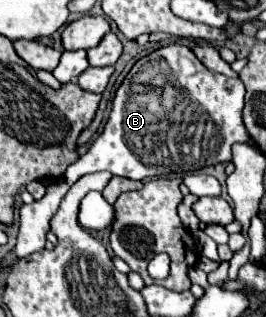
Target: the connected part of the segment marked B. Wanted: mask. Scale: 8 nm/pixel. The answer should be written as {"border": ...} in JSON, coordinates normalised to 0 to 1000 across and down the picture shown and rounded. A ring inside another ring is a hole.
{"border":[[[692,142],[602,148],[564,167],[564,180],[519,192],[436,287],[429,344],[383,426],[241,539],[233,565],[173,596],[165,628],[75,653],[60,804],[105,811],[165,785],[173,729],[188,722],[188,691],[218,666],[226,634],[256,596],[331,546],[414,539],[421,552],[534,571],[579,552],[699,546],[835,508],[857,514],[872,502],[872,457],[940,438],[910,382],[917,293],[910,256],[902,268],[865,268],[857,243],[774,218]],[[594,230],[609,230],[609,300],[586,312],[571,243]]]}

